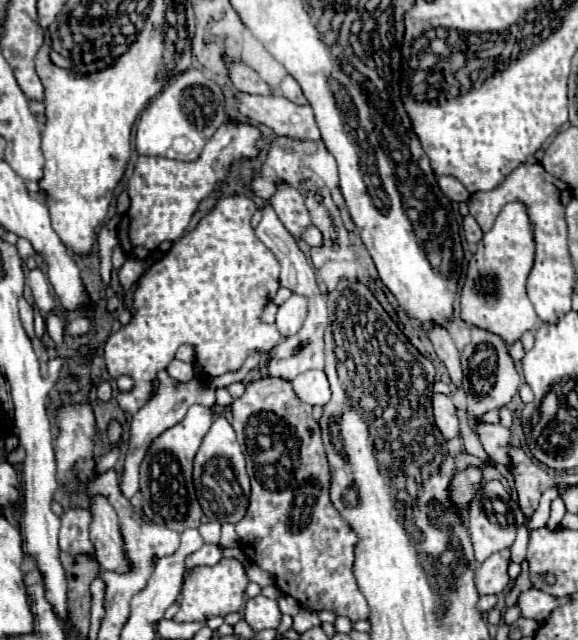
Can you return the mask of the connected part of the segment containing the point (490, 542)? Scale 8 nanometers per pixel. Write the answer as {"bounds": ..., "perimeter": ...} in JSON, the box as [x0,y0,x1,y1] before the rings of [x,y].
{"bounds":[467,480,525,564],"perimeter":[[[491,480],[477,492],[475,500],[471,502],[467,522],[469,522],[469,532],[471,532],[471,544],[475,550],[475,560],[481,564],[491,554],[495,554],[503,548],[509,548],[513,544],[517,528],[521,524],[525,524],[525,516],[519,510],[519,504],[513,502],[509,492],[501,486],[501,482]]]}

